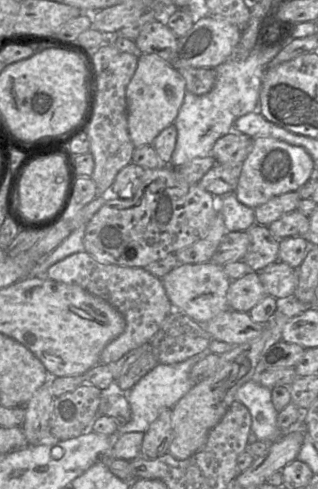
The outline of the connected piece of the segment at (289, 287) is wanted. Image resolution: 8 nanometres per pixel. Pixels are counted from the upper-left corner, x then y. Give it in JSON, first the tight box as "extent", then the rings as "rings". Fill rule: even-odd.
{"extent":[258,260,298,299],"rings":[[[277,260],[258,271],[267,295],[276,299],[293,295],[298,284],[298,269]]]}

